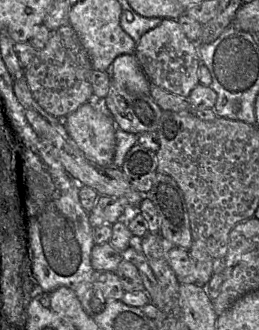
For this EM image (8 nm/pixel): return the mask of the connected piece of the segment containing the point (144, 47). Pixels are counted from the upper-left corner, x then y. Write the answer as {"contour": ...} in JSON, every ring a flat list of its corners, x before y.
{"contour":[[162,19,158,26,141,36,136,43,134,54,152,84,177,96,188,98,191,91,199,84,198,68,201,62,197,47,196,43,186,37,178,19]]}

